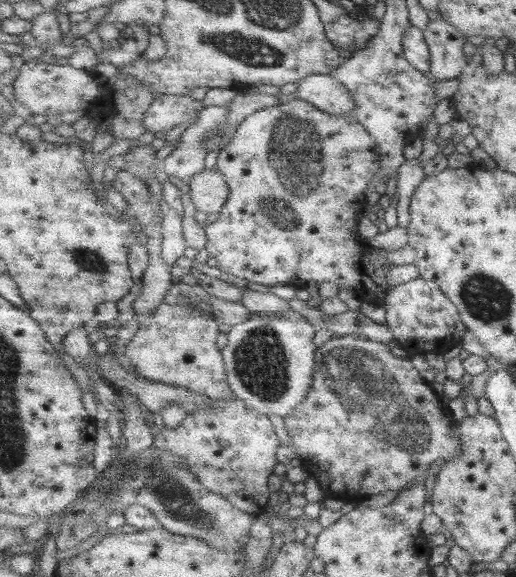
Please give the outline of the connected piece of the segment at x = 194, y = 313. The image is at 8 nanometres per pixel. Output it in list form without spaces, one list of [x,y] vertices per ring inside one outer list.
[[[162,303],[151,318],[147,318],[142,326],[139,326],[138,331],[125,346],[124,355],[138,374],[154,382],[179,386],[196,394],[205,394],[212,399],[229,399],[235,394],[227,377],[223,351],[218,348],[218,336],[221,332],[217,320],[206,314],[204,310]]]

